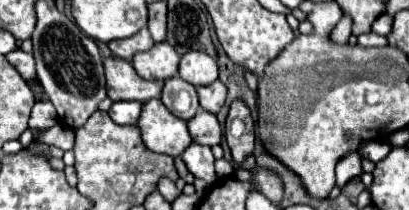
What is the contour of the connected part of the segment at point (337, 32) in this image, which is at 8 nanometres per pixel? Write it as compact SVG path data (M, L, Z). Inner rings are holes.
M343 16L332 30L330 38L335 44L347 44L349 36L351 36L351 20L349 16Z

